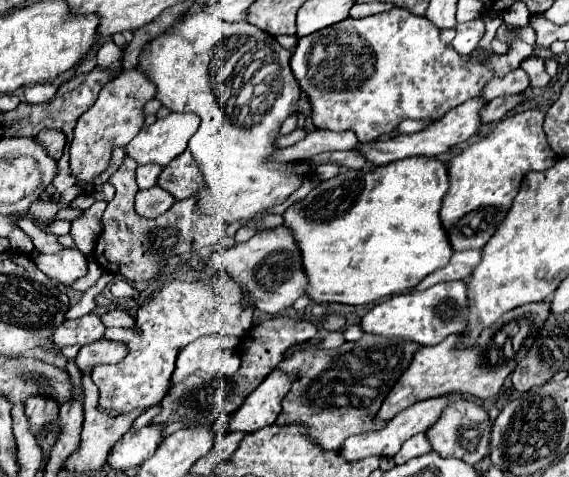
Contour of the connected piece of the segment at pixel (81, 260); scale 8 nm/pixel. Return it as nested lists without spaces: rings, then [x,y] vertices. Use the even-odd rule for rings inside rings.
[[[69,248],[59,254],[41,254],[33,262],[43,274],[63,286],[71,286],[75,280],[87,274],[87,258],[77,248]]]

